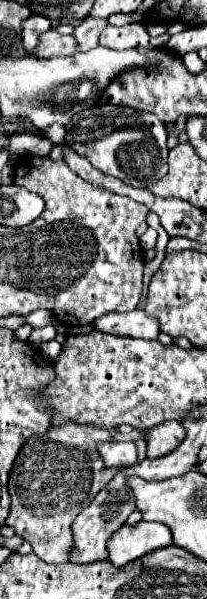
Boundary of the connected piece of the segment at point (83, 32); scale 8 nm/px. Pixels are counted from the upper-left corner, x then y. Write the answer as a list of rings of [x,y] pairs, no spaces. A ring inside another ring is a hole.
[[[87,17],[81,21],[81,25],[75,29],[75,39],[79,41],[79,51],[87,51],[87,49],[93,49],[97,47],[97,39],[101,35],[101,29],[107,25],[107,19],[93,19],[93,17]]]

